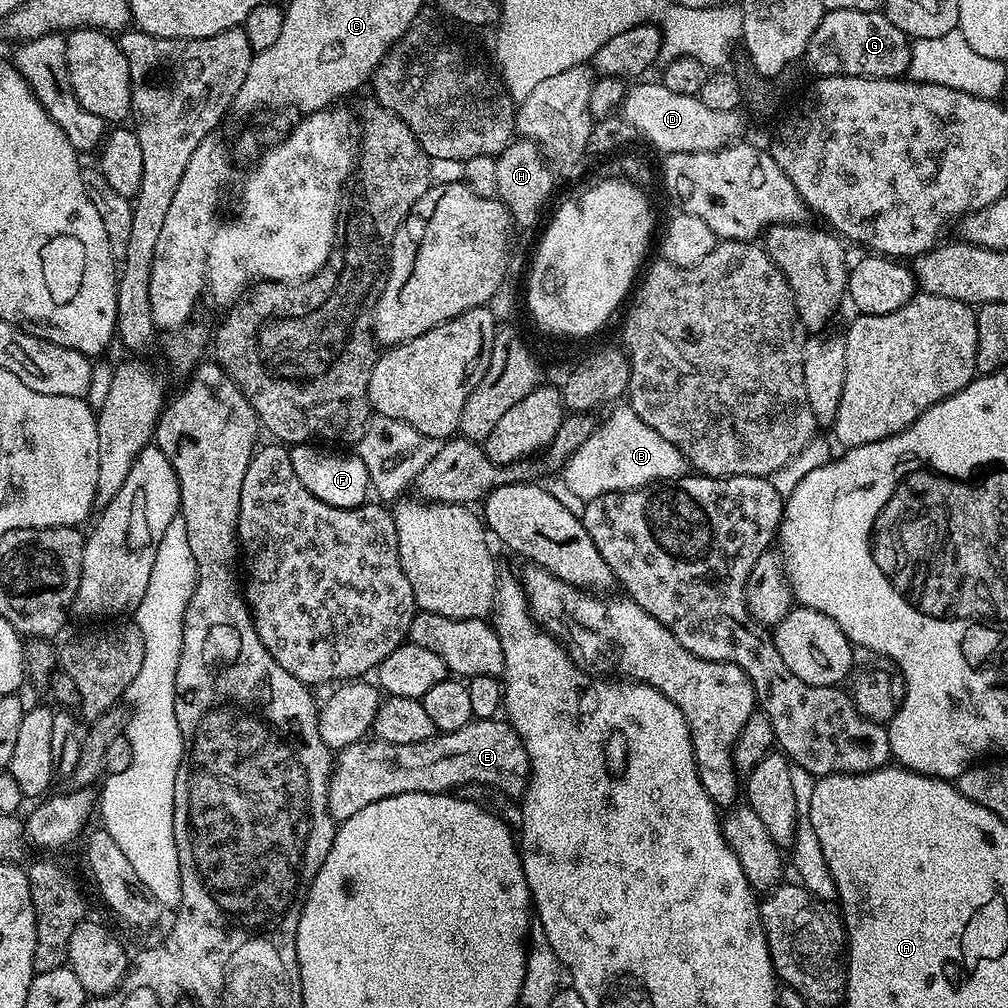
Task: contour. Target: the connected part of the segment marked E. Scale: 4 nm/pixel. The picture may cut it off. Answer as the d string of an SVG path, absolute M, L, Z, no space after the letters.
M473 718L466 726L462 726L462 730L442 732L426 742L387 744L375 738L365 738L335 753L332 780L328 783L328 813L332 815L333 820L339 822L350 818L350 814L358 814L358 810L370 806L370 802L378 802L382 798L411 792L451 793L453 790L460 790L463 784L489 784L505 797L520 798L528 787L529 775L528 755L524 743L504 718Z

